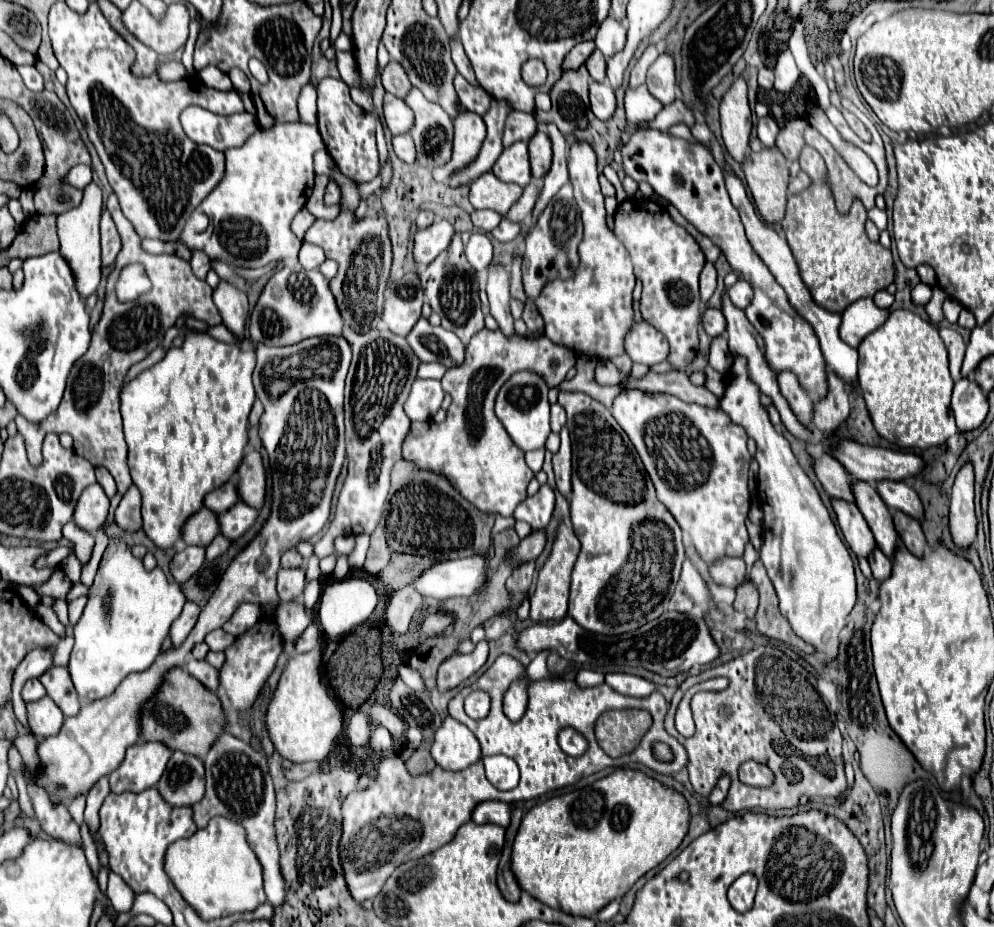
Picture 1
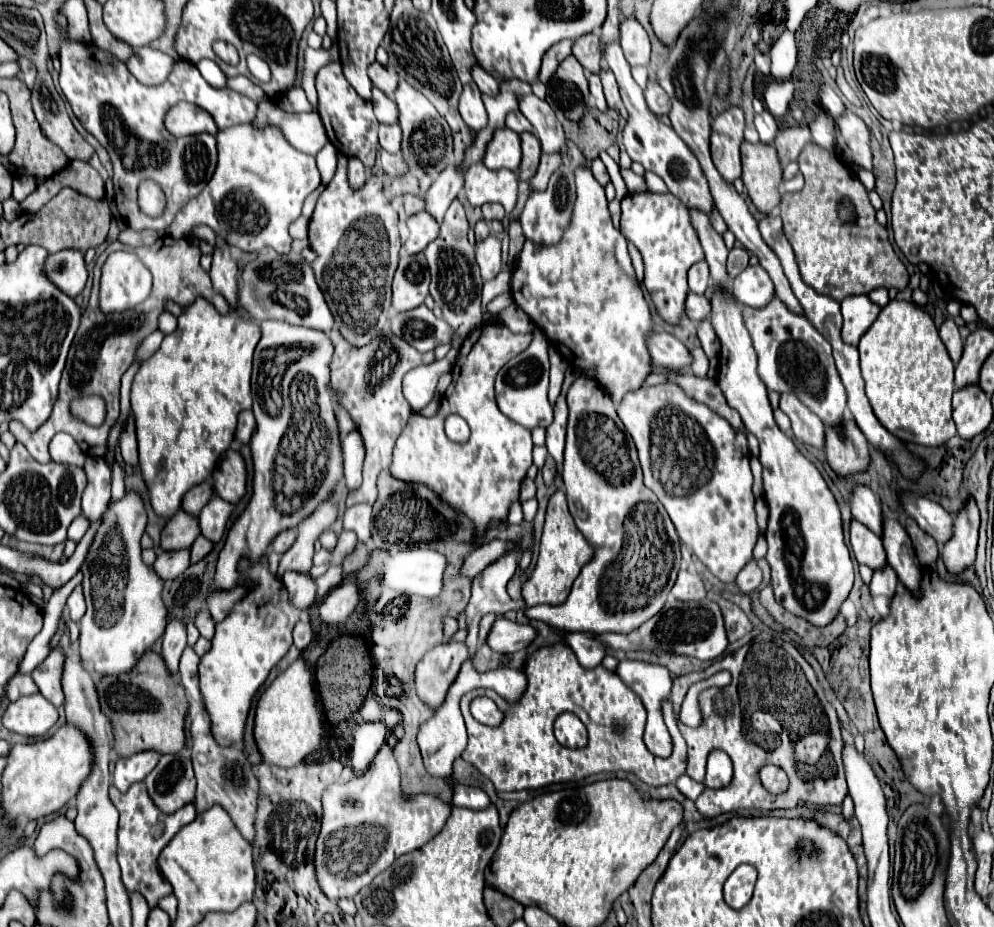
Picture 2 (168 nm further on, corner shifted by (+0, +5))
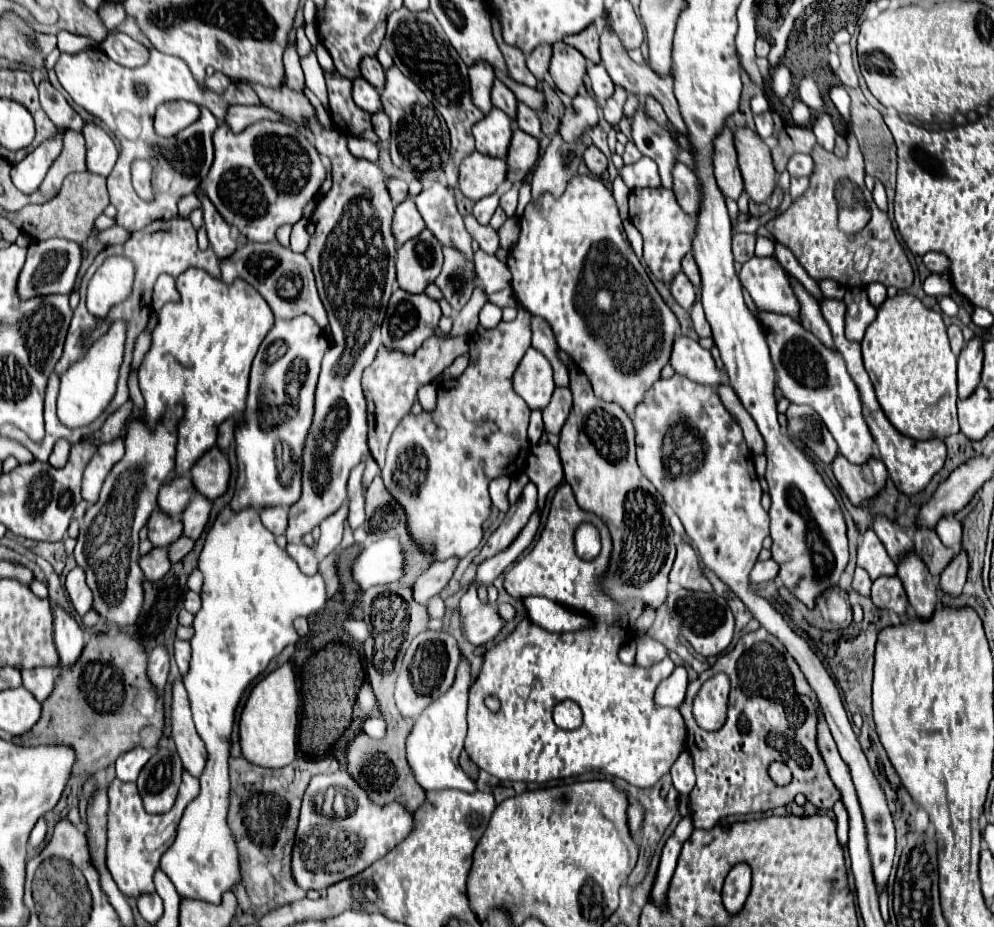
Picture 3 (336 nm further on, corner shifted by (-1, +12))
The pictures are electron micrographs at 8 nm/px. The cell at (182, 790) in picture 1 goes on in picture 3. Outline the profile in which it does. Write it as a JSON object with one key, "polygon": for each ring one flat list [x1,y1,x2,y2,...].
{"polygon":[[159,748,149,764,141,770,137,780,139,794,145,810,151,814,169,812,177,800,177,792,183,778,183,762,175,750]]}

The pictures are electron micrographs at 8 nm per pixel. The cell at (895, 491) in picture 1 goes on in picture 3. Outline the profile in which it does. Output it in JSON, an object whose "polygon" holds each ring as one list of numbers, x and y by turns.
{"polygon":[[949,516,941,518,935,526,935,532,939,534,941,542,949,548,959,548,961,546,961,524]]}

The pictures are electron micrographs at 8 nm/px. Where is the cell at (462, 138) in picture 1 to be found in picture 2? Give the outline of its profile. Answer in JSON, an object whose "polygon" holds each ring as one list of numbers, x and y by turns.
{"polygon":[[474,81,464,85,464,93,460,97,460,115,462,115,464,123,468,127,472,127,474,131,484,129,488,123,488,115,486,115,484,103,482,103,482,93]]}

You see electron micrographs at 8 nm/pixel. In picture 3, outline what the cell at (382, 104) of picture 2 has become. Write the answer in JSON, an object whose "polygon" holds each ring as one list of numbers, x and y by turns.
{"polygon":[[365,78,353,80,353,100,359,108,363,108,369,114,383,110,381,96,379,96,377,88,373,88,373,84,369,84]]}

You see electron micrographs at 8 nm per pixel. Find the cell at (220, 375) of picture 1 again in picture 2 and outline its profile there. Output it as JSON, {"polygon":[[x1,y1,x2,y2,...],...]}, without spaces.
{"polygon":[[196,299,196,303,192,303,192,307,184,309,182,315,178,317,178,327,174,333,168,333,160,345,160,349,150,357,146,359,136,377,134,377,134,383,132,383,132,413,134,413,134,419,136,419,136,435,138,435,138,451,140,451,140,467,142,467,142,475,144,475,144,481,150,489,150,501,152,501,152,507,158,515,162,517,172,517,178,509,180,509,180,503,182,503,182,497,186,495,188,489,192,489,194,485,202,483,204,479,208,479,212,475,212,469,218,461,218,457,230,447,230,443,234,441,234,431,236,431,236,417,240,411,244,409,250,409,252,407,252,395,250,395,250,371,252,371,252,353,256,349,260,341,260,323,252,321,252,319,244,319,240,315,238,309,230,309,226,315,220,315,212,303,208,303,206,299]]}

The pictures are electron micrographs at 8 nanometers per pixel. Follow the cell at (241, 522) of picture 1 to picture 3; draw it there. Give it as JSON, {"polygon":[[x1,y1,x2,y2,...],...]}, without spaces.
{"polygon":[[199,492,193,494,193,500,189,502,189,508,185,508,185,512,183,512,183,526,185,526,183,534,197,540,203,534,203,530,209,522,211,510,213,510,213,504,211,504,209,498,205,498]]}

